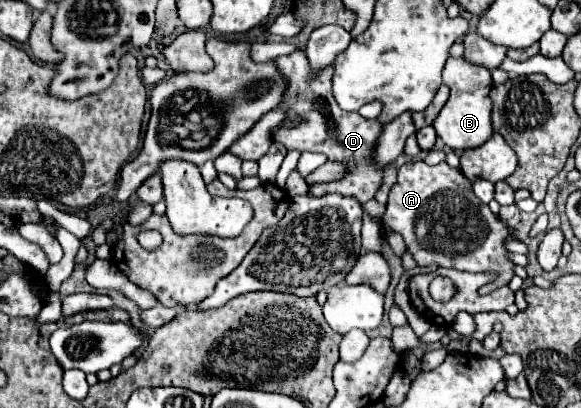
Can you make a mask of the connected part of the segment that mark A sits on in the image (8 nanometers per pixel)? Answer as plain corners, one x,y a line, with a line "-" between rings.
412,161
402,165
398,181
390,189
382,221
404,237
406,249
416,259
418,267
438,265
464,271
498,271
498,279
481,287
480,295
508,285
516,275
516,265
508,257
510,251
506,247
514,229
494,215
488,205
478,203
472,183
460,169
452,169
448,163
430,167
424,161

